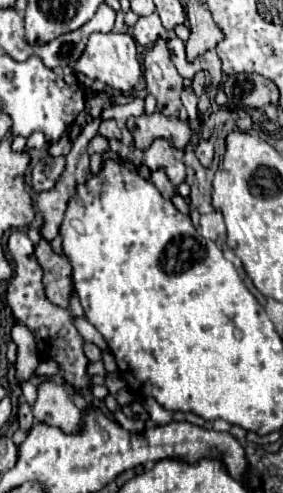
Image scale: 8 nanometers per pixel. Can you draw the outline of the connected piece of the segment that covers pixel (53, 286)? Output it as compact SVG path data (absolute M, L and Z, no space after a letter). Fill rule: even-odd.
M40 241L34 251L40 267L44 269L44 291L48 301L52 301L58 307L68 307L68 297L72 291L72 267L66 259L66 255L56 255L50 249L48 241Z

